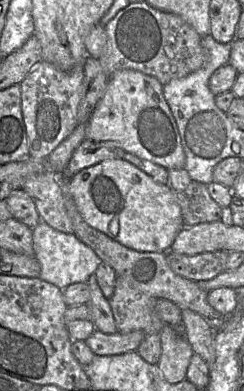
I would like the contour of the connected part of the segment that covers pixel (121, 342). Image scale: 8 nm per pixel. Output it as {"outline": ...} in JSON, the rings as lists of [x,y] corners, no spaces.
{"outline":[[[95,330],[85,343],[95,355],[111,356],[136,351],[145,337],[142,330],[116,334],[104,334]]]}

